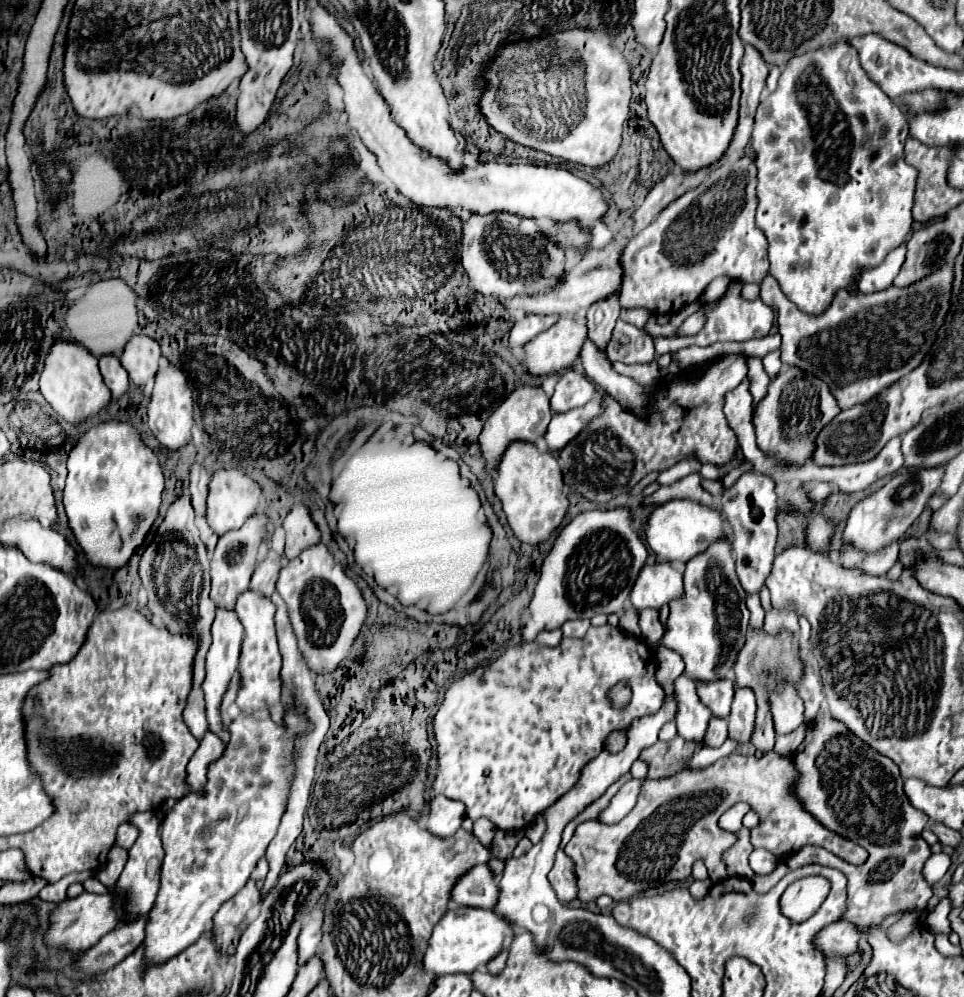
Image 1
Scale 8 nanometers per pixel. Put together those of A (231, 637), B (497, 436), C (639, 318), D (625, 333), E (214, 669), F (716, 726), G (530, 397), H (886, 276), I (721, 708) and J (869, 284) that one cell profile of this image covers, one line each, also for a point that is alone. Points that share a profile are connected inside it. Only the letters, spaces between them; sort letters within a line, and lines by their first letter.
A E
B G
C
D
F
H J
I

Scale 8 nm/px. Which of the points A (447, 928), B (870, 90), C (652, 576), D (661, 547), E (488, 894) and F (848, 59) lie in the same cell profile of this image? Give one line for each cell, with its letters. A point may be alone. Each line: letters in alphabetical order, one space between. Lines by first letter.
A
B F
C
D
E

